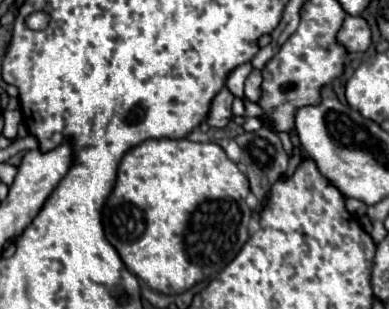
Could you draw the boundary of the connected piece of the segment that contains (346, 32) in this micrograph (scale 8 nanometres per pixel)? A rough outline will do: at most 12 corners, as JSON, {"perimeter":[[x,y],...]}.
{"perimeter":[[347,16],[337,42],[347,52],[365,52],[371,44],[369,24]]}

